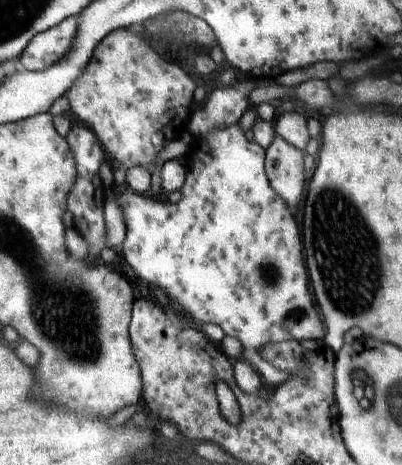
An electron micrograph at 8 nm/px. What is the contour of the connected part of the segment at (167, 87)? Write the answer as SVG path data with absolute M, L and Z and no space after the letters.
M137 28L117 29L102 38L94 48L92 59L72 82L65 95L69 99L70 109L93 131L104 151L111 154L117 164L123 164L128 169L150 169L152 175L148 195L163 198L160 177L162 166L155 163L156 158L172 140L188 137L188 125L195 116L191 106L194 103L193 91L196 85L179 66L165 62L147 42L143 42L143 38L135 36L131 30L135 32Z

